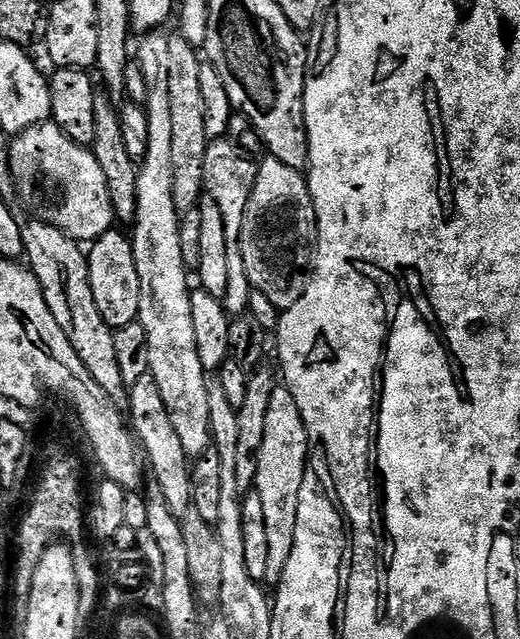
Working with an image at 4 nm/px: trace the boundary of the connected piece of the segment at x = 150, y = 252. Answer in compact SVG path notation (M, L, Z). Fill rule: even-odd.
M150 31L145 34L146 37L142 42L137 42L136 45L136 64L140 67L141 73L144 75L144 87L146 88L146 104L144 106L148 115L148 149L138 165L138 178L136 179L136 215L132 222L132 251L136 259L136 275L140 275L140 311L138 312L137 321L144 327L144 335L148 335L148 363L150 371L148 376L156 379L156 387L160 387L160 399L164 399L164 407L168 411L168 419L172 419L172 427L176 430L176 436L180 438L180 444L184 446L184 451L187 457L193 459L200 456L205 449L211 448L210 440L210 424L208 423L208 370L200 363L200 355L196 352L196 330L192 327L192 303L190 302L190 294L192 292L192 281L188 276L188 270L184 263L184 256L181 250L181 225L180 214L174 196L172 195L172 110L170 110L170 102L168 96L168 74L169 74L169 52L168 43L170 37L162 31Z

